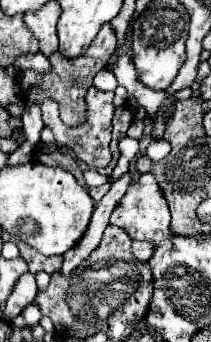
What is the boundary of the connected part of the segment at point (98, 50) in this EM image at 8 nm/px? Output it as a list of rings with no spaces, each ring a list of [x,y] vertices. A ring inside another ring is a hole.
[[[104,23],[100,33],[96,35],[96,39],[92,41],[90,49],[86,51],[84,57],[76,57],[76,59],[64,59],[60,55],[52,55],[50,57],[50,63],[52,63],[52,69],[46,71],[46,73],[36,73],[36,71],[22,71],[18,75],[18,85],[22,89],[22,95],[24,99],[30,99],[30,101],[38,101],[42,103],[42,99],[50,97],[54,101],[60,103],[60,117],[66,125],[70,127],[78,127],[86,121],[86,115],[88,115],[88,109],[86,109],[86,101],[84,101],[84,95],[88,91],[88,87],[92,85],[92,79],[94,75],[106,67],[106,61],[108,57],[114,53],[118,45],[118,39],[116,39],[116,33],[112,33],[112,27],[110,23]]]

